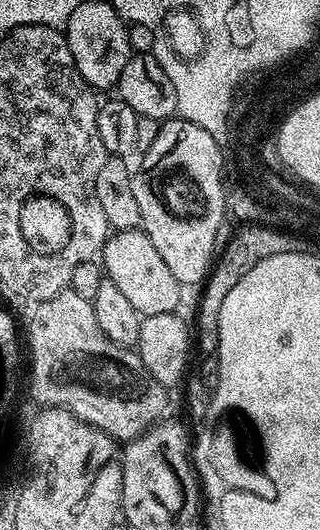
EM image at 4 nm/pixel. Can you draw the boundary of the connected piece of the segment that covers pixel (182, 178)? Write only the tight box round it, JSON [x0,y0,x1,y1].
[131,119,229,285]

